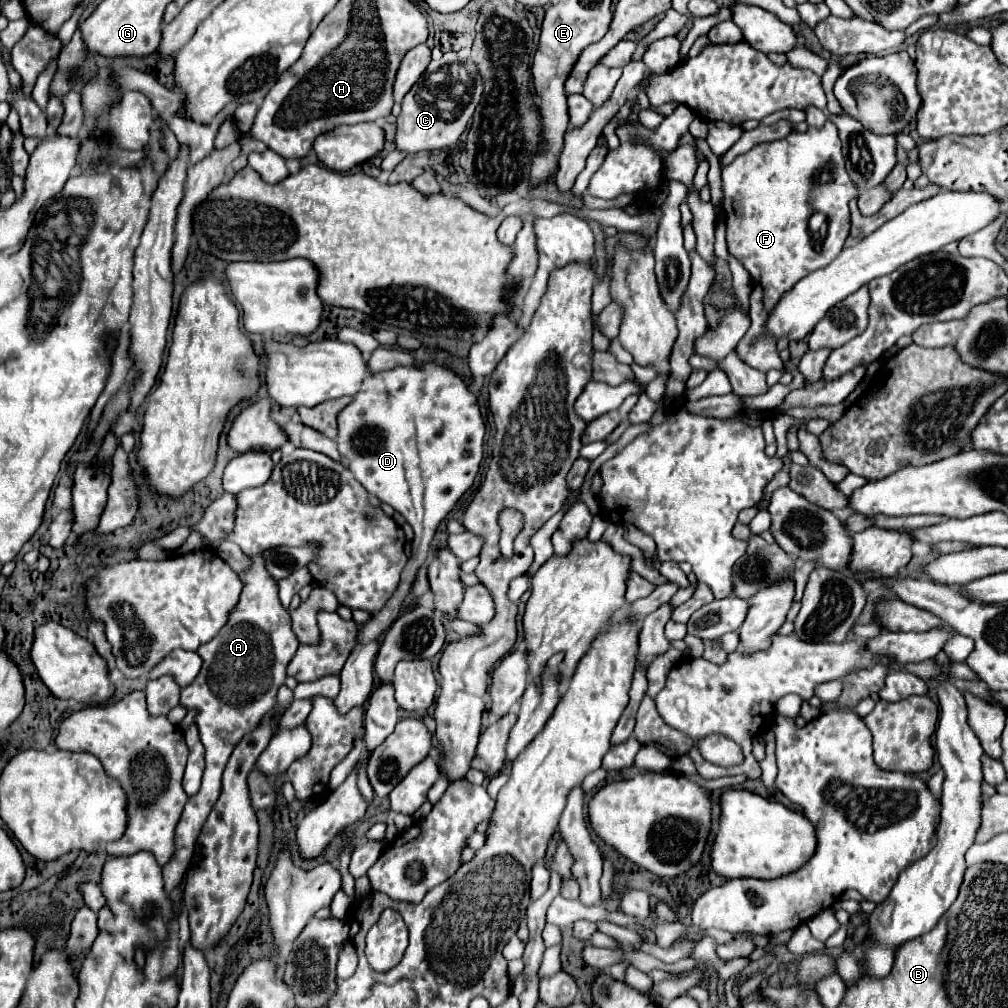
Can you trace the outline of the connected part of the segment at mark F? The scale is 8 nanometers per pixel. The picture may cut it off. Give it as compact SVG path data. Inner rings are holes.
M827 120L821 128L809 126L805 134L791 132L783 140L759 144L725 166L721 176L725 192L721 212L727 218L727 246L753 276L751 328L735 352L747 366L759 372L785 370L777 354L777 340L765 328L769 310L801 278L835 260L851 228L847 202L857 196L857 188L853 188L845 172L837 126ZM815 214L823 214L825 220L811 224Z

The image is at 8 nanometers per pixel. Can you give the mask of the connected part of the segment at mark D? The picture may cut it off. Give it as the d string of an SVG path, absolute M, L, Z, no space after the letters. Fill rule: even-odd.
M425 364L419 368L393 368L391 372L373 374L371 380L365 380L363 390L353 396L353 402L343 412L339 412L337 420L339 420L339 436L337 436L339 454L345 458L347 468L353 472L355 480L361 482L369 494L375 494L381 502L387 502L397 512L401 512L415 532L411 558L401 572L401 584L389 598L389 602L383 606L383 610L379 610L359 630L357 640L367 642L381 638L383 632L387 632L393 620L401 614L401 608L411 592L419 568L425 566L429 560L431 540L435 536L439 522L449 514L455 502L473 484L483 458L485 424L481 420L475 394L467 390L465 382L457 374L437 364Z

